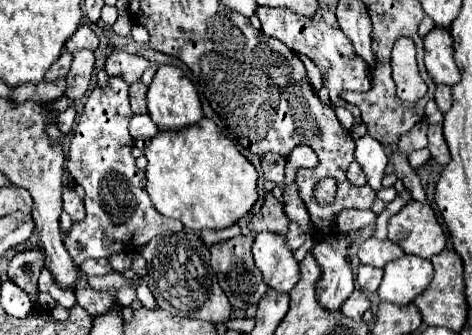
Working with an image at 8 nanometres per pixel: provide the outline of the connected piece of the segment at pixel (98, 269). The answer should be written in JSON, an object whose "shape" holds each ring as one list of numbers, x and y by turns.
{"shape":[[101,258,101,260,85,260,85,264,81,266,81,270,87,276,103,276,103,274,113,272,113,268,111,268,111,264,109,264,107,258]]}

